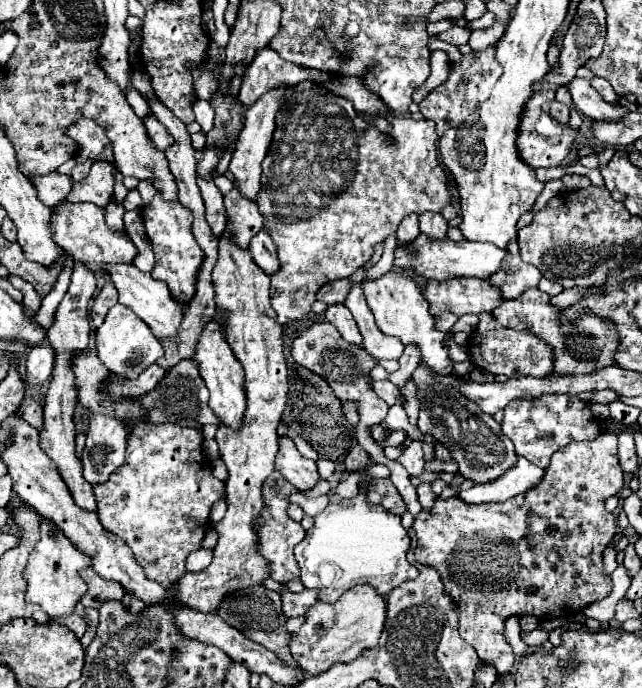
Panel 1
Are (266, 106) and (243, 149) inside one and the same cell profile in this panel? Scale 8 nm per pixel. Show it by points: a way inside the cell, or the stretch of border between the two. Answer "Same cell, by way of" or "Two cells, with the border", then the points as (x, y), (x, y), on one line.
Same cell, by way of (262, 131)

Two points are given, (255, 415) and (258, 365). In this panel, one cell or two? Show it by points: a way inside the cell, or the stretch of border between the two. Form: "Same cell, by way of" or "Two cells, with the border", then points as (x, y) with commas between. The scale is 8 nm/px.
Same cell, by way of (258, 388)

